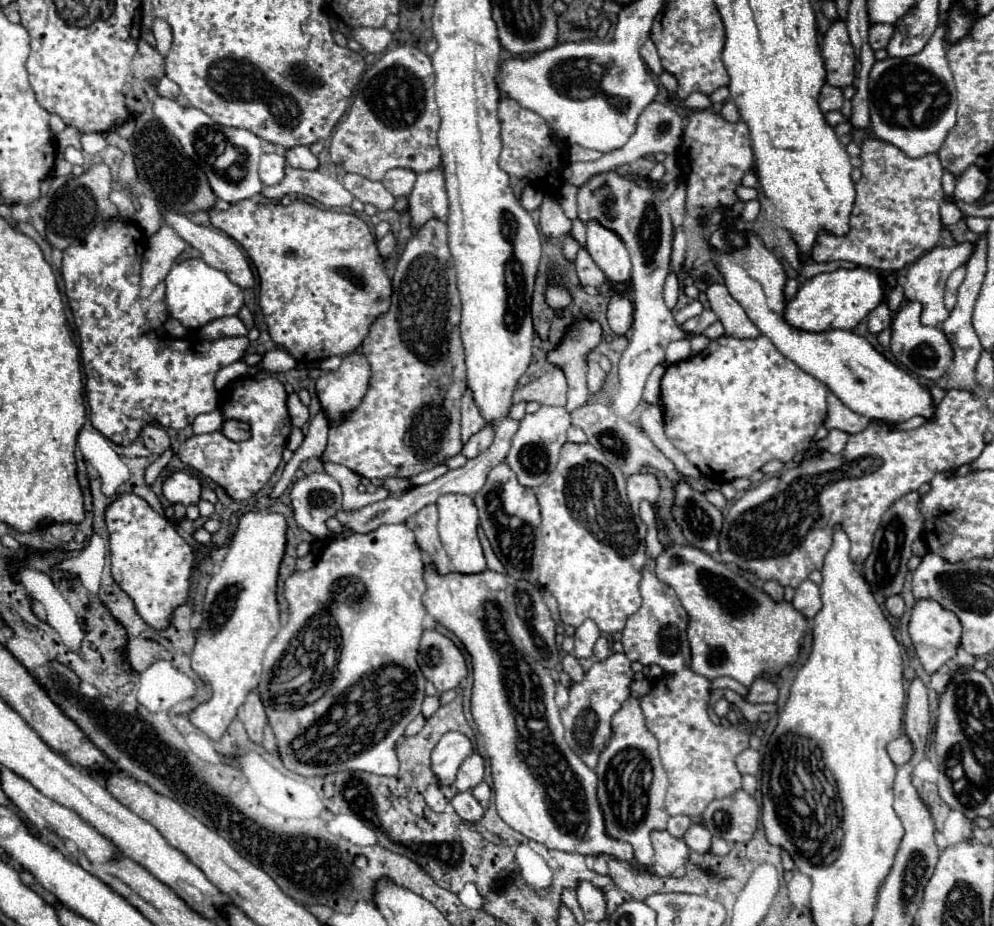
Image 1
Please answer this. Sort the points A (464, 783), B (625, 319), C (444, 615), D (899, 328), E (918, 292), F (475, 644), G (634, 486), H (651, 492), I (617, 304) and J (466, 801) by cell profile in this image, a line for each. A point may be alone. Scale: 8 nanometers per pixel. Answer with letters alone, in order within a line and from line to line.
A
B I
C F
D
E
G H
J

